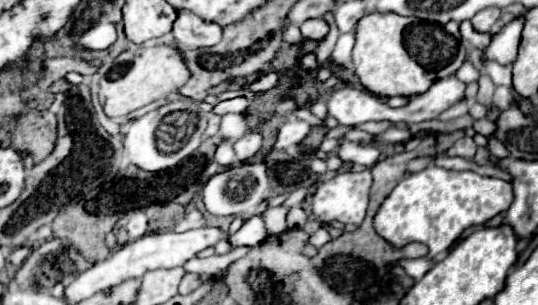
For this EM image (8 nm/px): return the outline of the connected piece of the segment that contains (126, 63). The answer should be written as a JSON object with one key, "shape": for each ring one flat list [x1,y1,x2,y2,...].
{"shape":[[140,45,120,53,114,59,114,65,110,67,110,71,100,79,98,99,108,117,124,117,152,103,154,99,160,99,180,89,188,81,188,77,190,73,178,49,174,49,172,45]]}

